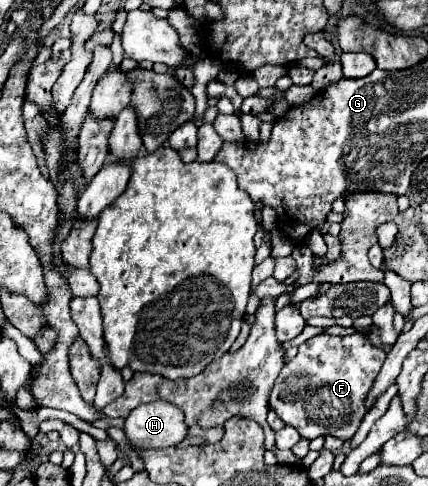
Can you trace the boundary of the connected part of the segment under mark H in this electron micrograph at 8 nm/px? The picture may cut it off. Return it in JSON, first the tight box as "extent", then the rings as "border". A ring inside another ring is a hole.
{"extent":[125,401,187,449],"border":[[[151,401],[135,407],[125,419],[125,435],[137,449],[165,449],[187,435],[183,411],[167,401]]]}

